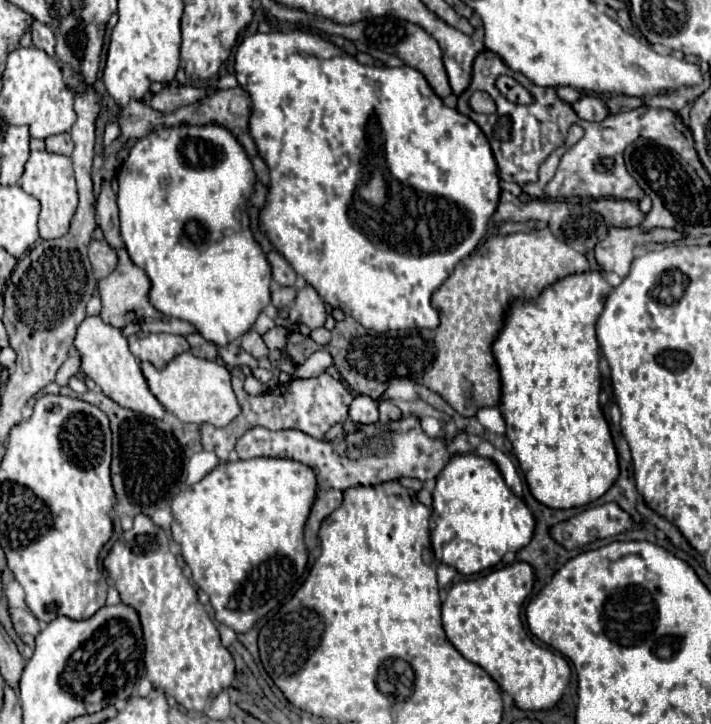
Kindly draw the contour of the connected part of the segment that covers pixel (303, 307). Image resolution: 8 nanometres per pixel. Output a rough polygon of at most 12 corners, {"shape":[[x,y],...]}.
{"shape":[[313,286],[297,292],[289,320],[293,324],[323,326],[325,302]]}

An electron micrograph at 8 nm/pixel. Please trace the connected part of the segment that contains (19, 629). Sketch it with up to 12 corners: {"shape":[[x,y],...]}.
{"shape":[[11,608],[15,632],[27,646],[35,646],[41,632],[29,608]]}

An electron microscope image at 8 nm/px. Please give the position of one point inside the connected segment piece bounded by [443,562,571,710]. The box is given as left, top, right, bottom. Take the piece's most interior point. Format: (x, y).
(481, 619)

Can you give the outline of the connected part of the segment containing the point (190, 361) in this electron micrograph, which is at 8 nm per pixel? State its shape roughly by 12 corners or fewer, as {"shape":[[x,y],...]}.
{"shape":[[181,352],[141,362],[149,390],[183,422],[227,426],[241,412],[219,362]]}

